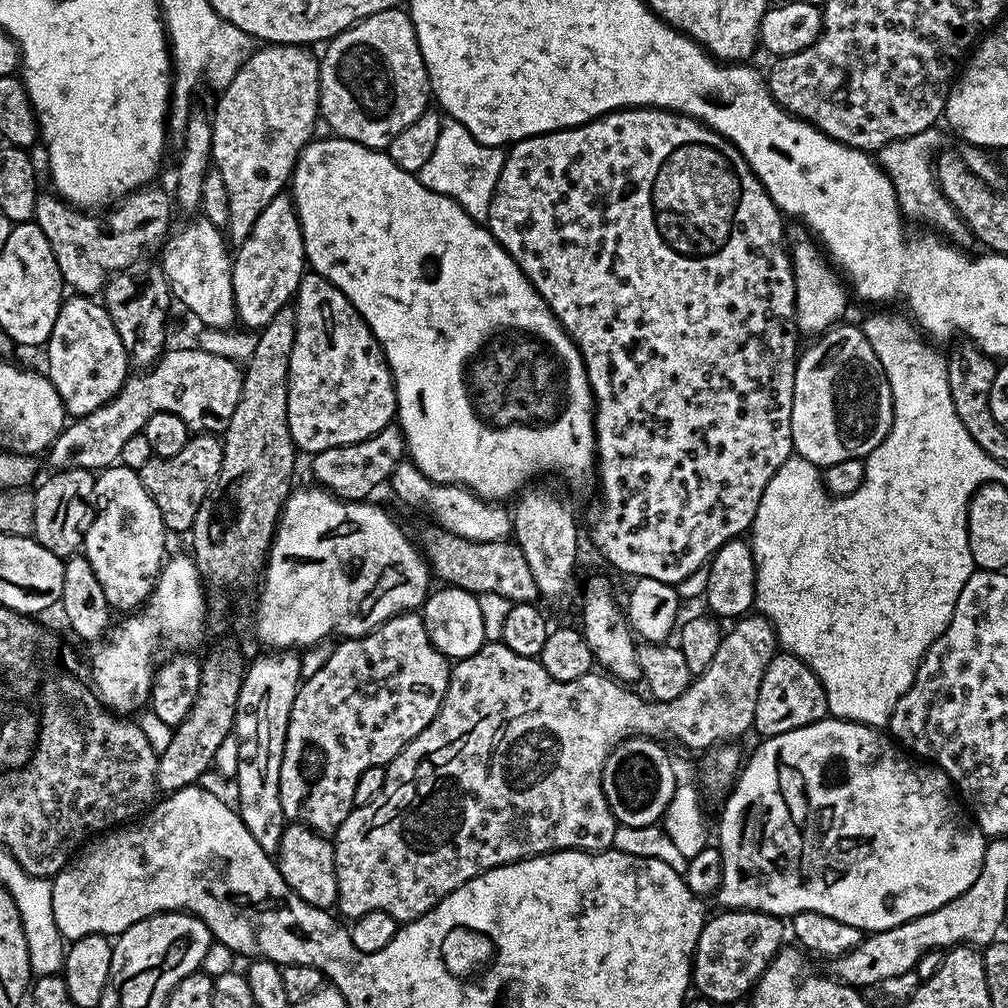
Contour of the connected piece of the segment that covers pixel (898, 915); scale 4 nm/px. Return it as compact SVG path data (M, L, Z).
M825 718L810 726L769 736L759 742L761 744L753 750L752 757L743 761L736 783L727 793L724 813L720 816L718 847L722 858L722 882L719 890L714 893L714 900L720 903L721 909L749 908L781 918L790 918L799 912L817 912L830 918L838 918L838 922L846 922L871 934L885 932L922 914L930 914L974 886L974 878L978 878L984 865L986 837L958 799L952 779L941 768L931 762L913 758L891 735L885 734L881 729L872 728L869 724L855 724L853 720Z

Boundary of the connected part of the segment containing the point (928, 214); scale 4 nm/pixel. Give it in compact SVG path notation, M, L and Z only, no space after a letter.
M930 127L906 139L895 140L894 143L879 149L878 163L891 177L899 198L901 211L907 217L924 218L934 222L935 229L942 233L951 243L966 246L972 240L969 229L964 220L953 210L953 206L939 192L939 185L935 182L934 155L941 149L942 138L935 127Z

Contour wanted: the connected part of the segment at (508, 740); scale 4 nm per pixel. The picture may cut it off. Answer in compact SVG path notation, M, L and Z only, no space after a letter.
M759 614L741 616L731 625L732 632L725 631L720 637L720 645L714 653L714 659L706 670L693 679L692 684L678 698L667 702L651 702L643 700L638 693L632 692L631 687L607 675L589 674L578 678L574 682L558 682L546 674L539 659L514 654L503 642L485 642L478 650L478 654L470 654L470 658L455 661L451 665L452 673L446 686L446 694L442 698L442 706L438 714L394 757L387 765L384 773L384 785L377 799L368 804L353 807L352 812L338 826L334 834L334 862L336 863L336 877L338 878L338 898L335 907L340 908L341 917L348 916L349 921L357 920L362 914L370 914L372 910L382 910L390 914L398 922L416 920L426 914L441 896L447 896L455 888L461 888L470 878L482 874L491 868L503 864L513 864L531 856L546 856L550 852L561 852L567 848L579 848L581 852L602 852L613 847L617 822L610 806L606 802L606 794L602 790L602 770L606 758L624 740L631 736L646 736L649 738L665 738L673 736L680 744L688 748L704 748L711 750L725 742L735 741L735 736L743 734L747 728L754 725L754 706L758 706L758 686L762 686L762 674L766 674L766 666L772 661L778 651L776 632L770 621Z

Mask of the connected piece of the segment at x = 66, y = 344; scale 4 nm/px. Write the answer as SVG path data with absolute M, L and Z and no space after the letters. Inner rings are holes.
M83 294L69 295L61 303L46 351L48 381L54 390L58 390L58 398L64 403L65 413L72 418L89 416L103 404L108 404L119 394L130 375L127 352L106 308L99 299Z

